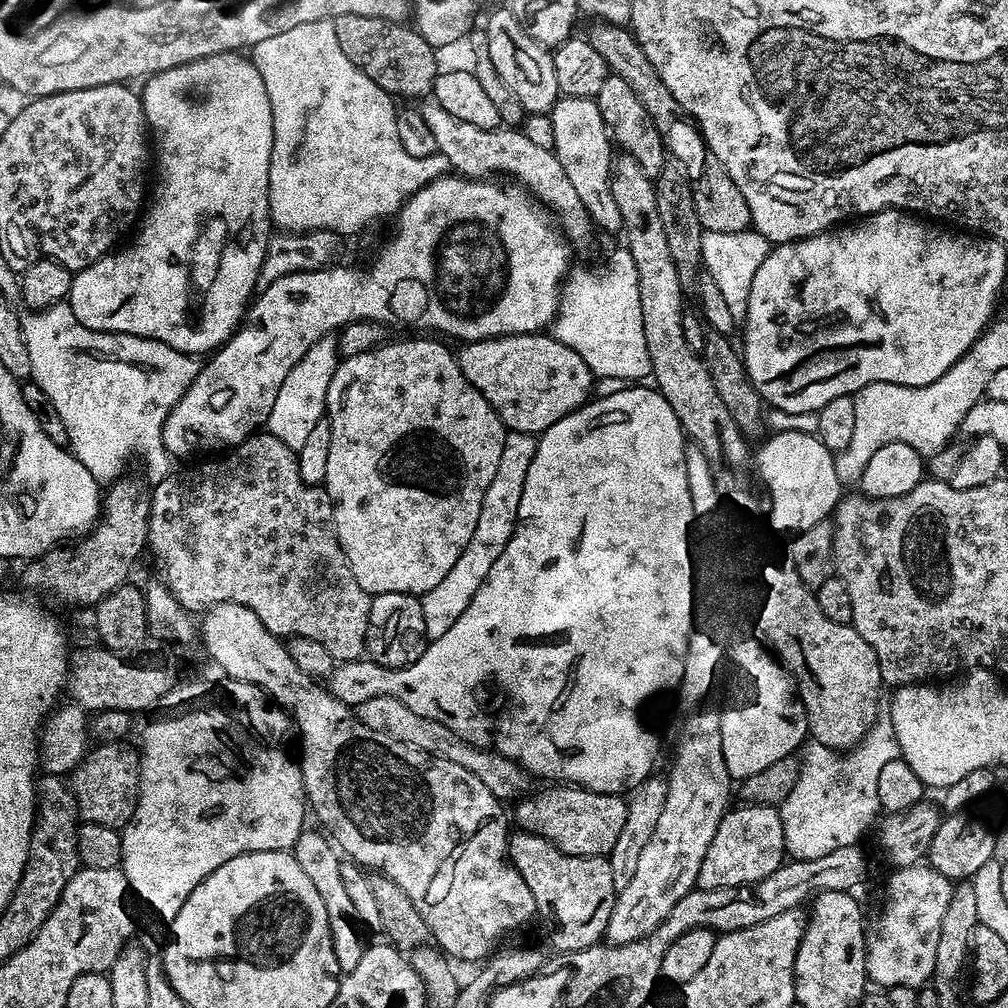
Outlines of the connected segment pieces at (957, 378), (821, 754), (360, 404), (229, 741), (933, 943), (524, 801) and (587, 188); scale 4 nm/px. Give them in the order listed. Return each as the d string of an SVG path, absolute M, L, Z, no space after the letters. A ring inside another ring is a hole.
M969 354L956 363L946 374L942 374L942 378L938 378L926 386L915 388L914 386L902 386L890 382L874 382L870 386L866 386L861 392L855 393L854 434L850 437L849 445L841 452L835 453L834 456L838 478L842 482L848 482L848 480L859 481L860 475L868 469L870 458L874 458L874 454L882 446L892 442L910 446L914 450L918 450L921 456L925 458L943 450L953 439L951 436L957 435L962 418L966 418L966 414L973 406L980 403L986 390L986 382L990 382L990 377L993 375L994 366L984 366L980 362L978 354Z
M880 718L854 747L843 754L836 755L833 749L817 742L809 743L803 752L798 782L778 811L784 827L787 855L797 860L813 860L857 843L861 839L859 836L871 826L872 819L874 824L881 815L879 774L888 762L900 756L900 747L891 719Z
M428 339L432 340L400 340L397 344L386 344L384 342L379 346L372 347L368 352L349 355L346 361L343 359L337 365L336 373L330 382L330 390L328 391L326 412L330 417L332 429L330 430L330 454L326 454L326 478L324 479L323 487L328 489L328 497L332 500L332 524L336 527L336 537L346 554L346 562L350 562L350 570L354 570L354 578L358 578L358 586L362 586L362 590L366 590L372 596L390 594L391 592L423 594L434 590L434 586L438 586L438 582L442 582L442 578L446 578L446 574L450 574L450 570L454 570L454 562L458 562L462 550L466 550L470 538L474 538L474 526L478 526L478 514L482 511L482 498L486 498L486 490L489 488L495 472L498 471L498 461L502 458L502 446L504 445L506 429L498 418L498 414L490 406L490 402L486 402L486 398L482 398L482 394L478 394L478 390L474 390L474 386L470 386L470 382L464 377L462 370L458 366L453 349L450 350L446 345L439 344L439 342L444 343L439 339Z
M224 678L213 683L212 686L216 692L232 692L232 700L228 700L228 696L224 696L224 700L220 700L220 712L224 712L224 716L228 716L228 720L220 720L220 724L224 724L224 728L220 728L220 732L216 732L216 728L200 728L200 720L204 720L204 716L200 716L200 712L216 712L216 708L212 708L212 704L216 704L216 700L212 700L212 696L204 696L204 700L196 700L196 712L192 712L192 716L196 716L196 728L184 728L184 732L196 732L196 740L200 740L200 736L204 736L204 740L212 740L212 744L196 744L196 748L200 748L200 756L196 756L196 760L188 760L188 764L184 764L184 768L176 768L176 772L184 772L184 780L180 780L180 784L172 784L172 780L156 780L156 784L148 784L148 760L140 757L140 797L136 803L136 813L132 815L132 820L122 832L122 867L144 868L144 880L152 880L152 884L148 884L148 896L152 896L152 900L156 900L156 896L160 896L160 900L156 900L156 904L168 904L168 900L176 900L176 896L180 896L180 892L184 892L183 896L190 898L190 894L194 890L192 884L198 886L210 874L214 874L214 870L218 870L218 866L230 862L230 858L235 856L241 856L247 852L286 852L295 849L298 838L306 830L306 824L304 824L306 800L304 769L301 761L297 757L295 760L291 752L292 730L294 734L293 717L287 711L284 713L264 693L267 691L261 685L251 684L246 680ZM267 724L268 745L264 749L260 749L264 744L264 732L260 728L266 727Z
M912 864L909 868L897 868L891 874L884 888L884 905L880 908L876 929L873 932L871 929L866 936L864 970L867 979L881 984L881 989L910 986L920 990L934 976L942 917L946 906L950 906L954 886L931 866Z
M544 786L541 792L531 792L521 795L515 801L517 804L514 824L517 829L546 838L548 844L566 854L606 857L612 855L614 842L618 842L618 834L622 834L622 826L626 826L628 800L623 795L610 796L601 792L591 792L589 788L575 786Z
M564 96L557 100L552 107L552 141L558 162L566 170L566 176L574 185L578 198L586 206L589 216L592 217L597 229L605 228L608 232L625 231L624 218L614 200L613 176L614 141L609 133L606 122L600 113L600 105L595 99L574 98ZM613 148L613 152L612 152Z

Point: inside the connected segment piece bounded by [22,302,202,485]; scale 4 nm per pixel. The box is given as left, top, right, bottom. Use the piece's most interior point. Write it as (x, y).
(113, 391)

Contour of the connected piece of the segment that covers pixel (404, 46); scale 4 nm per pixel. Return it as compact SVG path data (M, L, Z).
M346 14L337 16L334 20L338 30L338 42L342 42L342 50L346 50L346 56L363 70L366 78L374 78L382 90L386 90L394 98L405 96L408 102L420 100L423 96L431 97L432 88L436 85L438 67L436 68L437 49L429 44L428 39L419 31L412 28L404 28L403 23L395 20L383 20L382 18L370 18L362 14Z

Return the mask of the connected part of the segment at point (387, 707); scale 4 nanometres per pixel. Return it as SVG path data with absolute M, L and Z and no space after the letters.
M399 695L368 697L366 702L355 705L354 716L359 723L370 726L370 730L389 732L394 738L412 744L418 750L441 756L450 762L458 762L458 766L466 766L466 770L482 778L490 794L494 794L502 802L508 801L507 799L512 795L514 798L519 797L529 787L527 786L528 780L530 781L529 773L525 772L520 765L515 764L510 758L498 755L492 748L478 748L466 742L454 730L442 726L442 722L434 718L426 718L418 714L418 710L412 710L406 702L400 700Z

